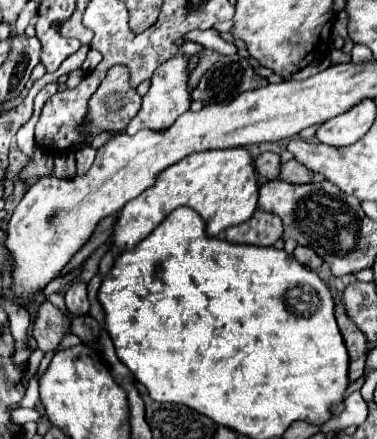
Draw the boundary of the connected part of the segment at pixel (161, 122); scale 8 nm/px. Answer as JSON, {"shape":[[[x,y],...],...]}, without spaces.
{"shape":[[[185,41],[179,47],[179,53],[173,55],[171,59],[167,59],[163,65],[159,65],[159,69],[155,69],[153,77],[151,77],[151,87],[149,91],[143,95],[143,105],[141,111],[137,113],[135,119],[131,119],[127,133],[133,135],[143,127],[151,127],[151,129],[167,129],[169,125],[175,123],[175,119],[187,111],[191,107],[191,89],[189,89],[189,59],[201,53],[201,45],[193,43],[193,41]]]}

